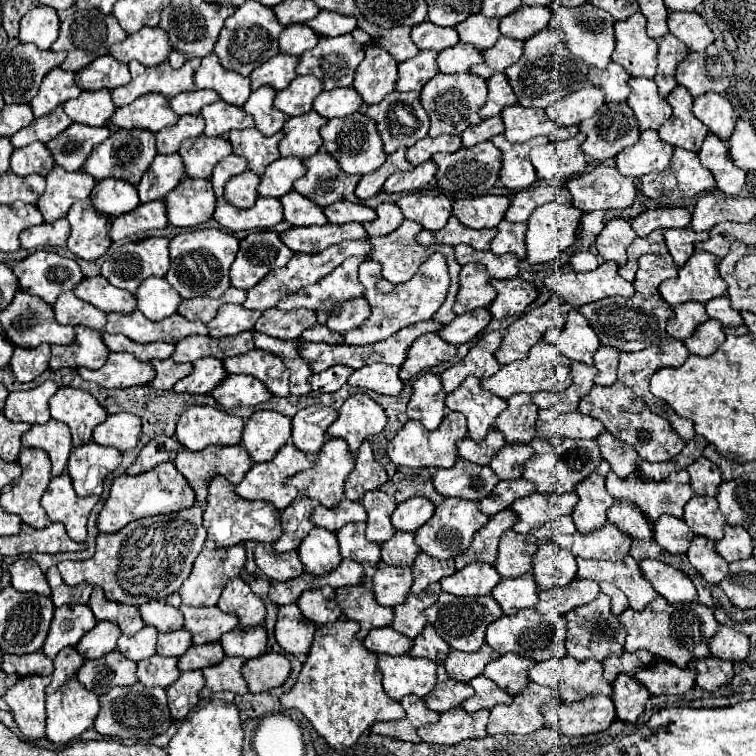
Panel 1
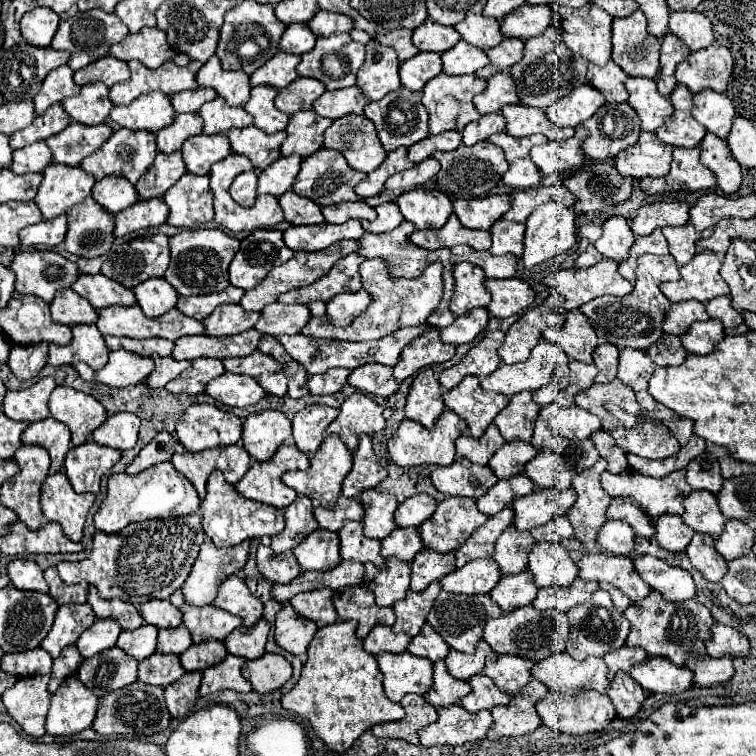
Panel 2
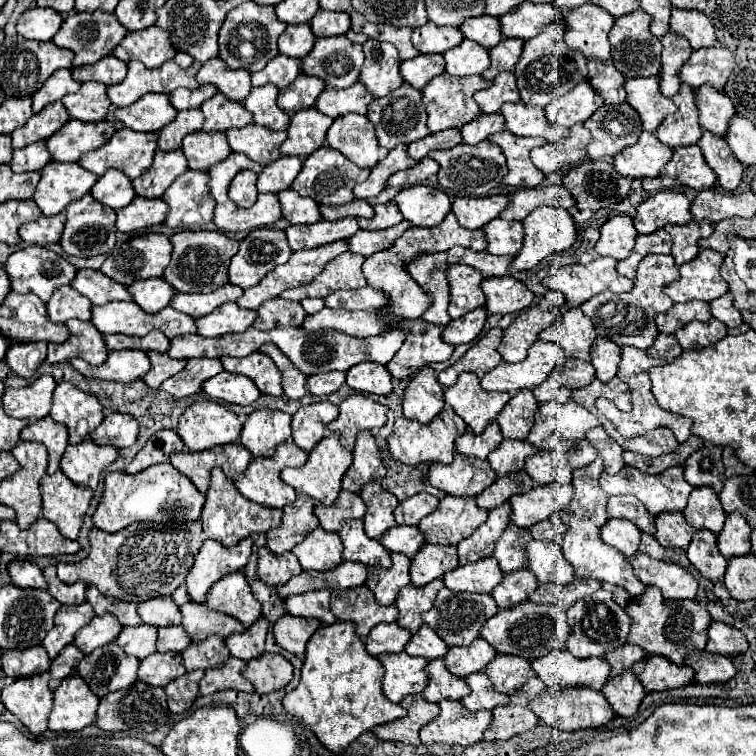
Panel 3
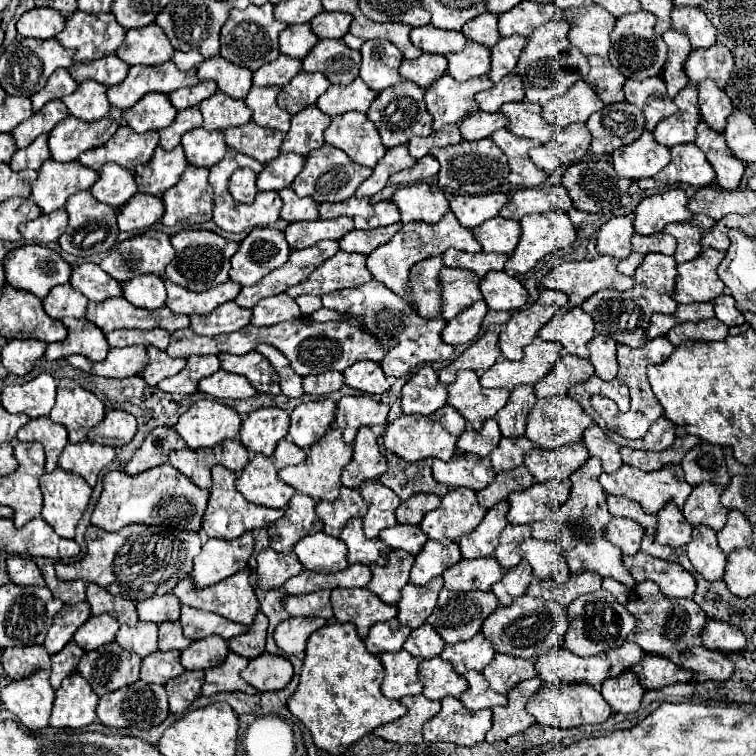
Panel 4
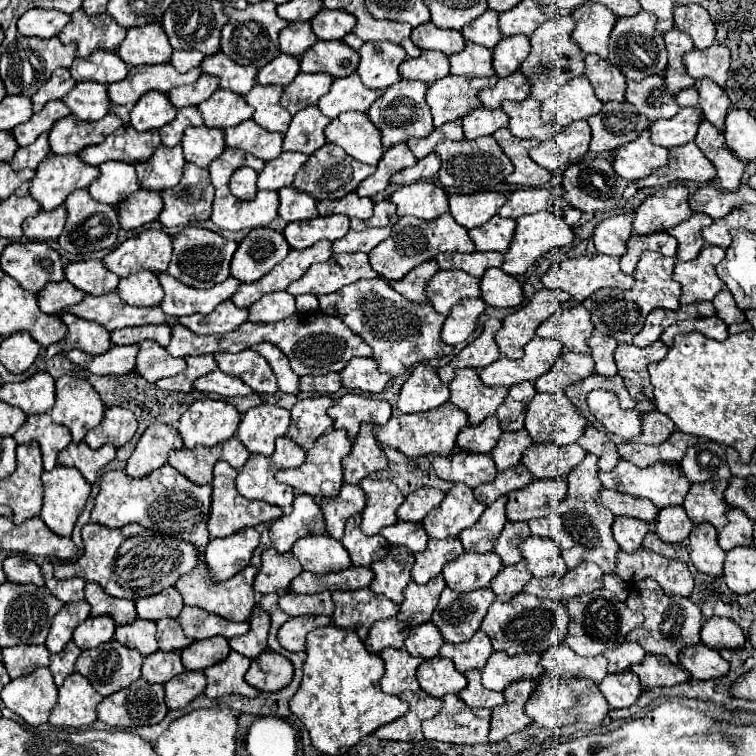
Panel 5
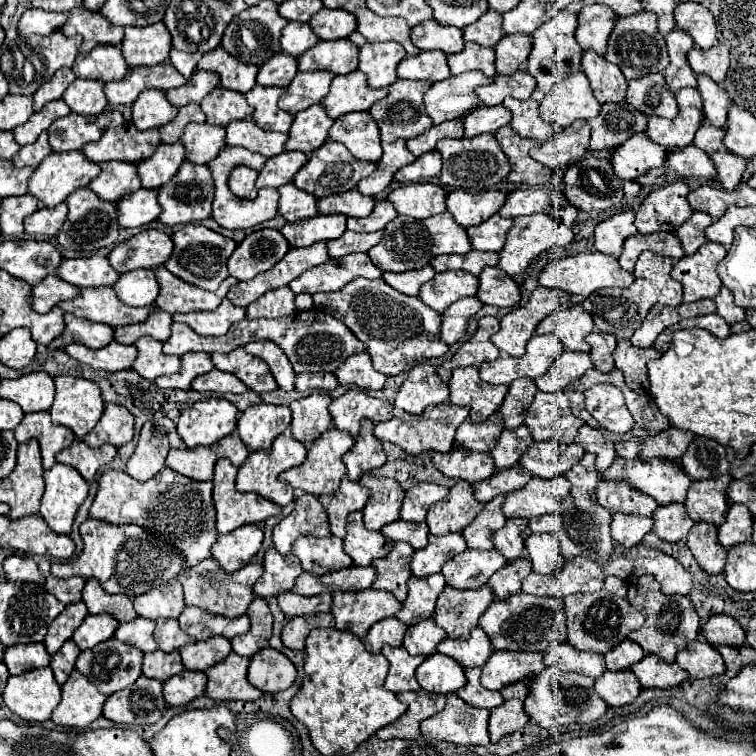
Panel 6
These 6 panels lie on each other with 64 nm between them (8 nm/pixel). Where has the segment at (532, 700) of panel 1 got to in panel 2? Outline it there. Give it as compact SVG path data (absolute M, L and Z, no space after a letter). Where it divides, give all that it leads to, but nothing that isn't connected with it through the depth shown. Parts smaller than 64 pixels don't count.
M530 680L516 696L512 696L508 706L494 706L492 716L494 724L488 730L488 740L498 740L502 736L520 736L536 730L542 720L534 708L534 702L544 698L548 686L540 684L540 680Z

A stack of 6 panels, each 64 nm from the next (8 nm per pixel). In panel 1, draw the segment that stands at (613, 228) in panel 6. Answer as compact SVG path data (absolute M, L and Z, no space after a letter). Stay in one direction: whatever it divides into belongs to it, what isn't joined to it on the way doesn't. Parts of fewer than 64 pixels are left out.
M612 218L598 234L596 248L604 260L612 260L622 266L626 262L626 248L632 244L634 238L636 238L636 232L632 230L628 220Z

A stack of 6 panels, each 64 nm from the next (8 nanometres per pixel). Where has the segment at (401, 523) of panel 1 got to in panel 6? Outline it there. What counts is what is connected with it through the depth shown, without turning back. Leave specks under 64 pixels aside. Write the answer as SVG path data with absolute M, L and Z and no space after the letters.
M432 482L416 484L414 488L406 490L400 518L406 522L424 522L428 508L432 504L436 504L438 500L446 498L446 494L448 494L448 488L444 488L444 486L438 486Z

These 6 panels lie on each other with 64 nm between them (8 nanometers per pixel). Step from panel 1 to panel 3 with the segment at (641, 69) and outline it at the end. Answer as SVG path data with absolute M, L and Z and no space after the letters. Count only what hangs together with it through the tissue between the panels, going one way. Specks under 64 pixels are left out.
M642 10L620 16L614 22L614 28L610 32L610 44L618 54L622 54L622 58L618 58L614 66L626 78L656 76L662 68L662 44L656 36L652 36L650 22L652 18Z

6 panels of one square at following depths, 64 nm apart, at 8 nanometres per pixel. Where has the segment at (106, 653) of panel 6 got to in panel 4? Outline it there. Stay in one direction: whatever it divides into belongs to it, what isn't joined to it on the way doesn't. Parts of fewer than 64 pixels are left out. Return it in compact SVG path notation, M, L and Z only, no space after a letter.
M110 642L92 652L84 652L78 672L90 682L98 696L104 696L136 682L140 676L140 662L142 658L138 654L120 648L116 642Z

